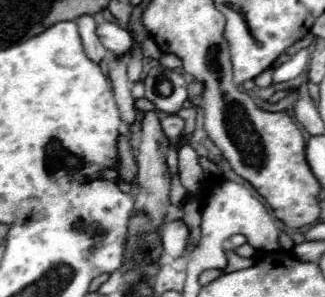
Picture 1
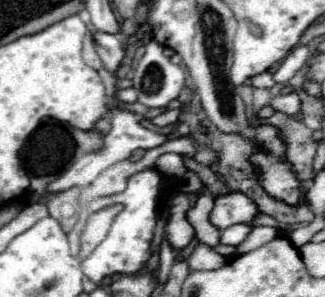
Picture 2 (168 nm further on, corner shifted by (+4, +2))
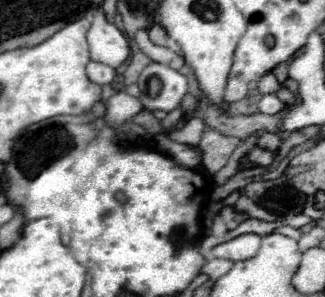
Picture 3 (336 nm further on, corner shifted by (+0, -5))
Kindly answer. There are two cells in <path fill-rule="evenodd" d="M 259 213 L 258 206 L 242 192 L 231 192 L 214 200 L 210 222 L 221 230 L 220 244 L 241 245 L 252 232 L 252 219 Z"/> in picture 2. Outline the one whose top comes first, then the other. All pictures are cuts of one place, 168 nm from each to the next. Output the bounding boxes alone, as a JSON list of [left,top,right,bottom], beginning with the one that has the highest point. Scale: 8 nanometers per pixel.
[[210,192,259,230],[220,223,253,248]]

